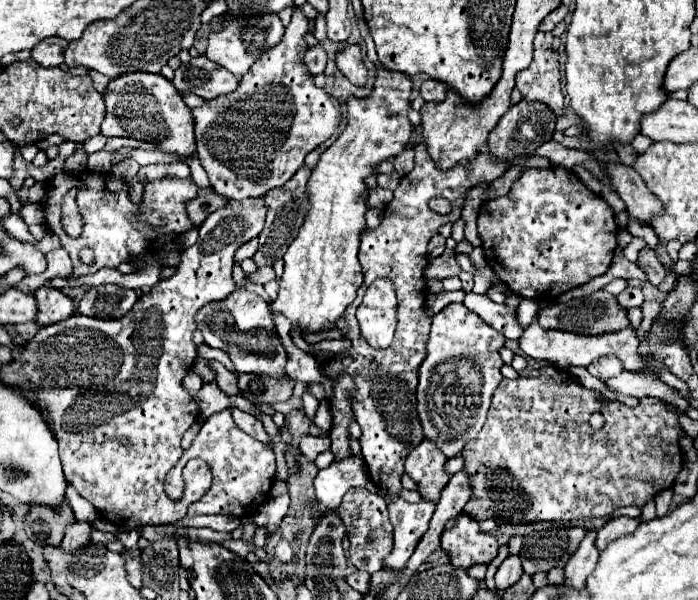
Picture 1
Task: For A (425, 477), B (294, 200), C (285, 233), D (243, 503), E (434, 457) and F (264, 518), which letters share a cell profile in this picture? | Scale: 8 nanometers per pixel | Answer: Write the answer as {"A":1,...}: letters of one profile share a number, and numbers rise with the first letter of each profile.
{"A":1,"B":2,"C":2,"D":3,"E":1,"F":4}

